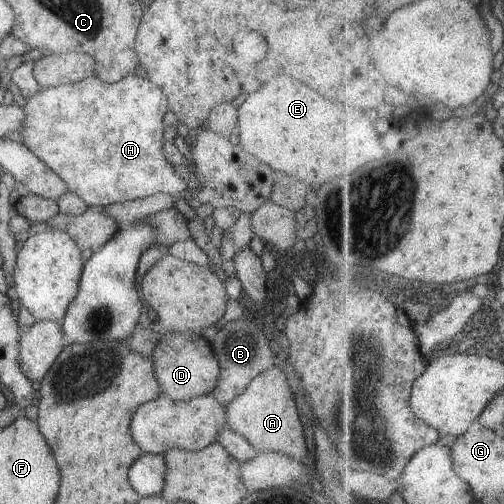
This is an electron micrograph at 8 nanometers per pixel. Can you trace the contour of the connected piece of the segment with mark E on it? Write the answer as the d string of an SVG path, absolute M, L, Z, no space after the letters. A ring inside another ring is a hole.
M279 75L264 82L255 92L249 93L243 102L237 102L237 133L239 144L251 156L270 166L272 170L281 170L283 174L294 179L317 186L342 174L349 174L371 160L379 160L385 156L385 148L381 144L380 133L373 126L373 114L366 113L354 106L343 103L335 104L305 84L293 78Z

